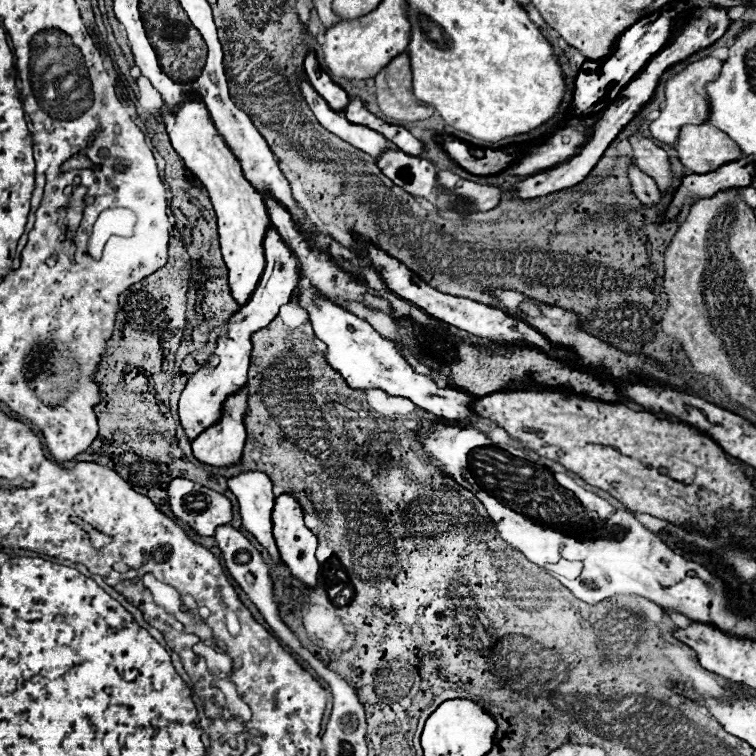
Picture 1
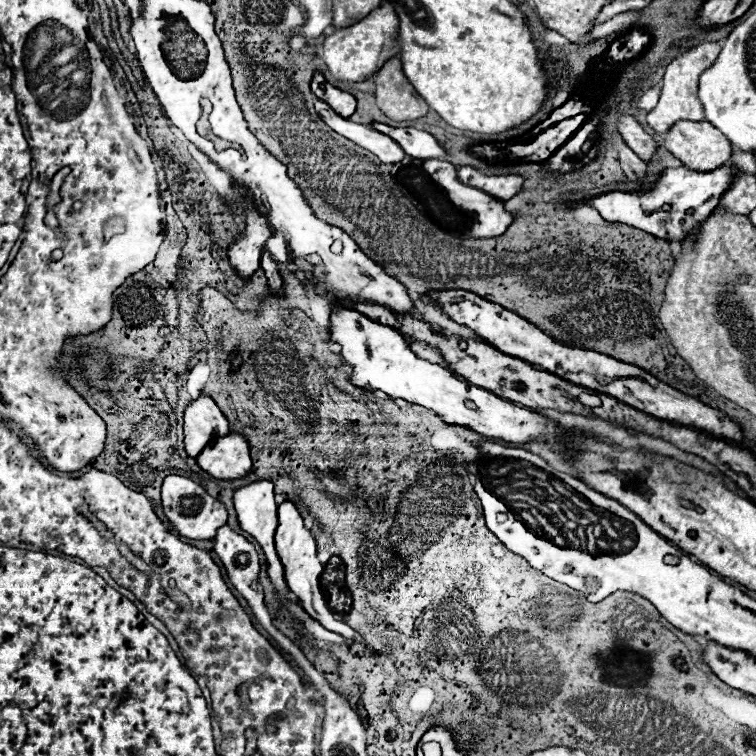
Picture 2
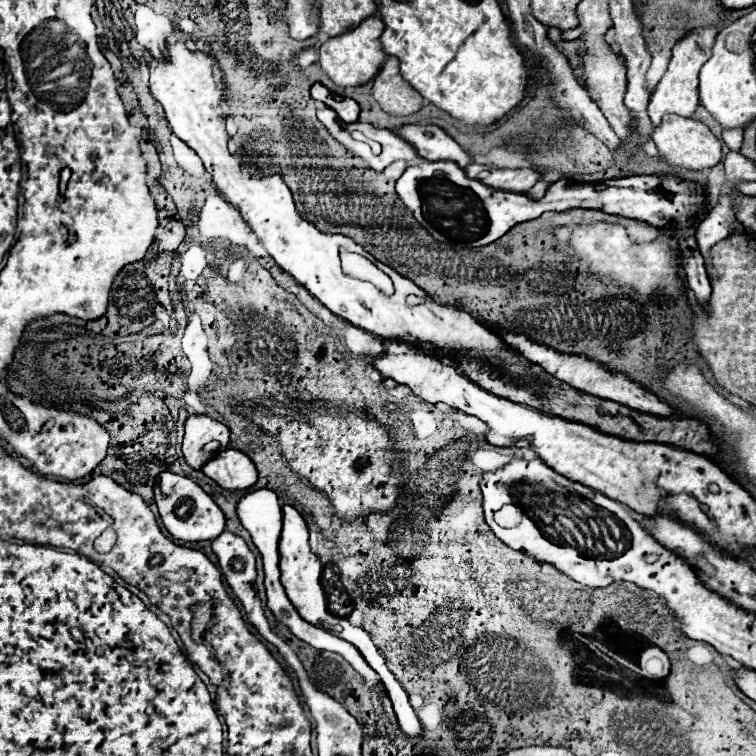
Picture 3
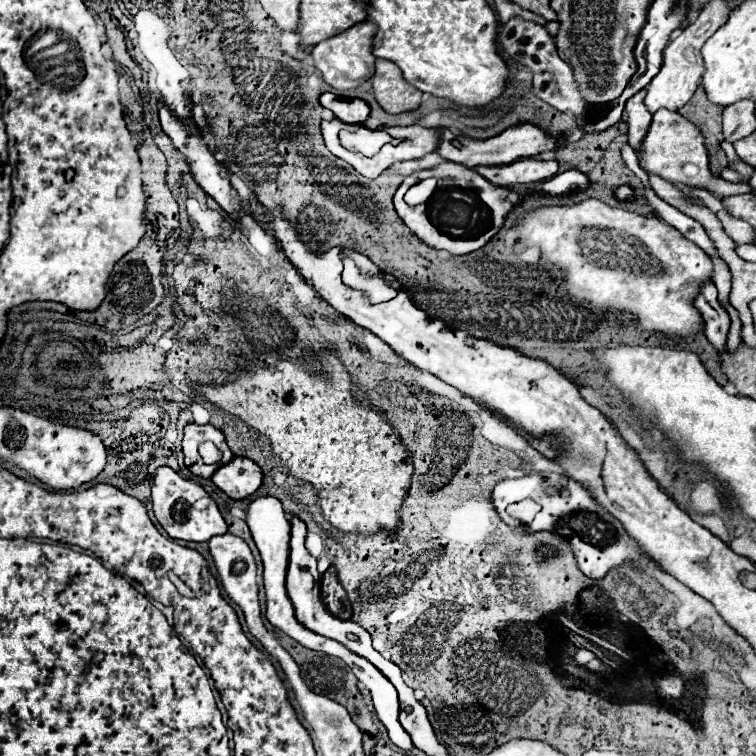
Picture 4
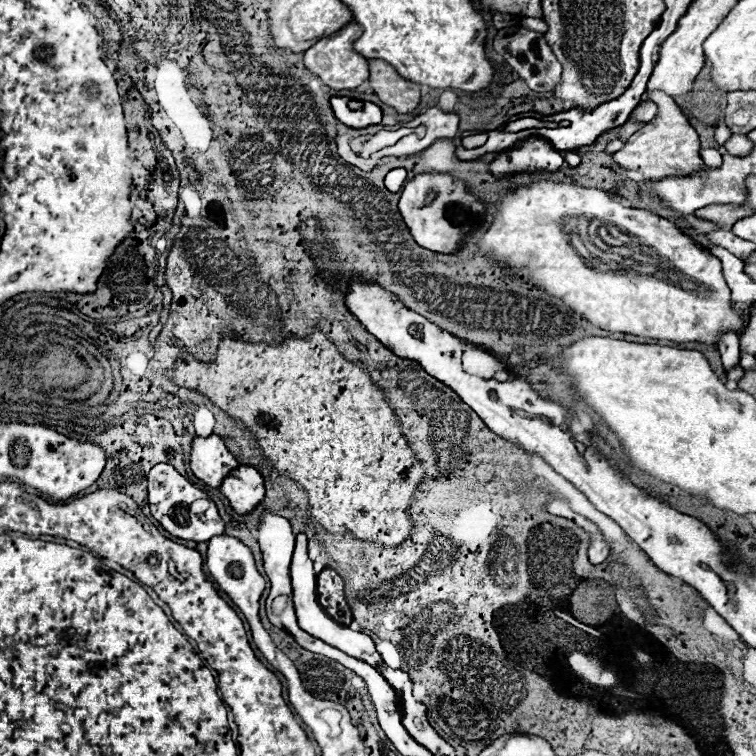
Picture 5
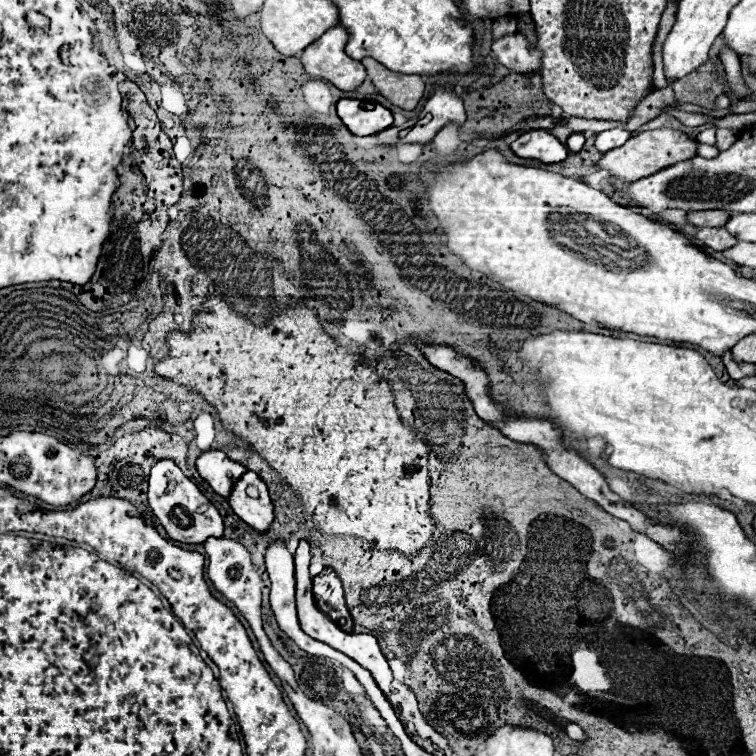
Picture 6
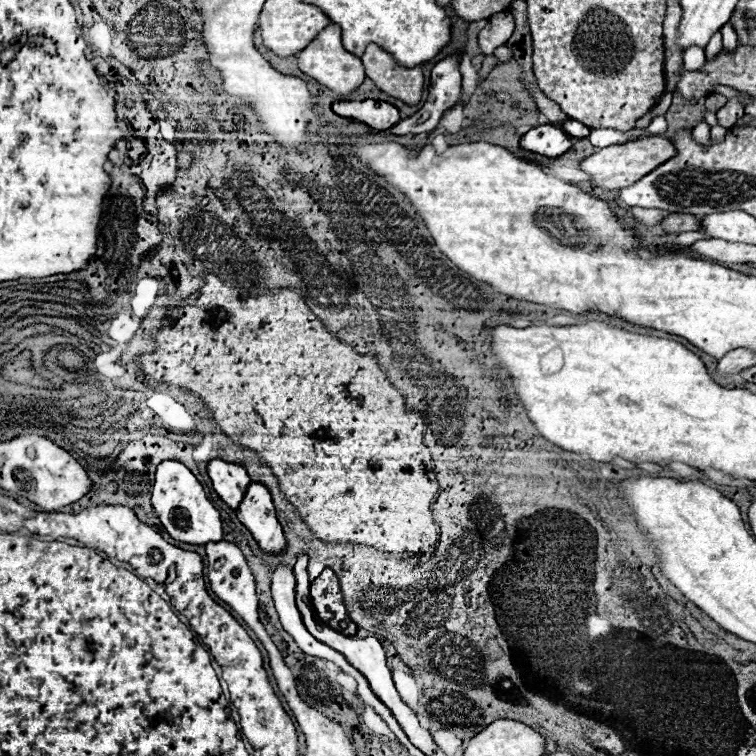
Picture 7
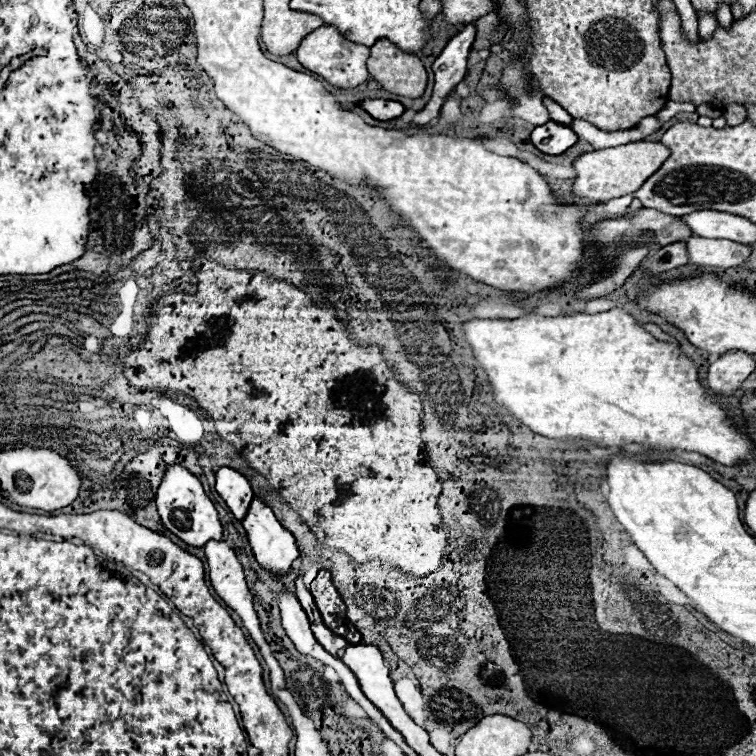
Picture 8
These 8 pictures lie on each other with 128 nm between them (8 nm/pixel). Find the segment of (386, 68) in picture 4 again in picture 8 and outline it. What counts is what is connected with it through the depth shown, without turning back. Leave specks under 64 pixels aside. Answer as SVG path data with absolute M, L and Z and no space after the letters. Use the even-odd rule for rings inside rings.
M378 40L370 46L368 72L384 90L398 96L416 100L426 90L428 76L422 60L402 52L388 40Z

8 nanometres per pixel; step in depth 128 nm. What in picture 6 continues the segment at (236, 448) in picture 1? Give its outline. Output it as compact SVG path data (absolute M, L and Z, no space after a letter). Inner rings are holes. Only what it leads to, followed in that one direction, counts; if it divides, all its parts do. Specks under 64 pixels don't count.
M252 470L244 472L244 478L240 478L236 486L232 488L228 502L232 510L236 512L236 516L240 516L254 530L264 532L272 524L274 514L272 514L272 502L268 496L268 488L258 478L256 472ZM250 490L254 490L256 494L252 494Z

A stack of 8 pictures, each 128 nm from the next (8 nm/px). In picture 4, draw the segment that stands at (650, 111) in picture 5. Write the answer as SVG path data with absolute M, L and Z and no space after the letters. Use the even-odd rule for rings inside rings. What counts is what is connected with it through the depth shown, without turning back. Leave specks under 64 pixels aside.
M644 88L640 90L640 94L636 94L634 98L626 100L626 112L628 112L628 144L632 146L634 152L640 150L638 142L644 142L650 122L652 122L652 114L646 110L644 106Z

